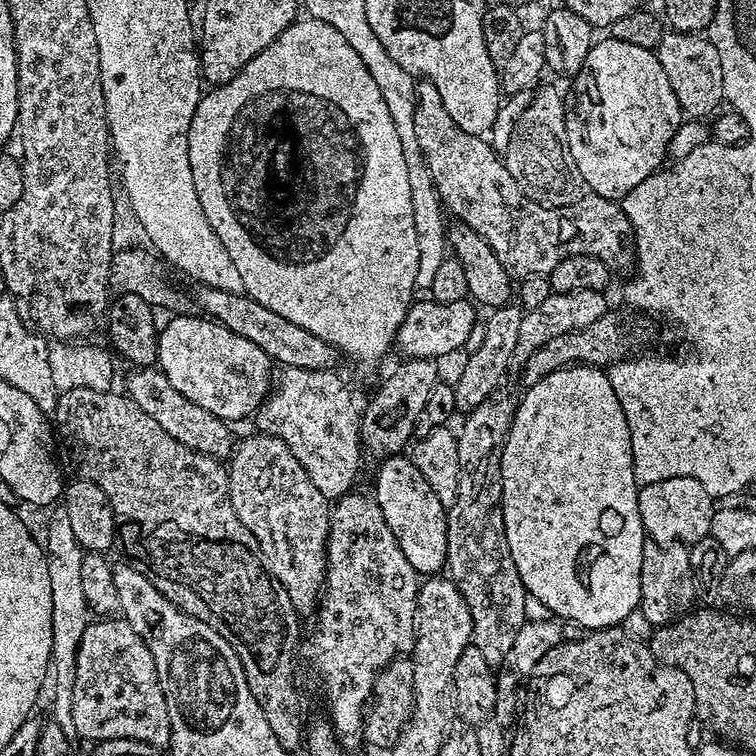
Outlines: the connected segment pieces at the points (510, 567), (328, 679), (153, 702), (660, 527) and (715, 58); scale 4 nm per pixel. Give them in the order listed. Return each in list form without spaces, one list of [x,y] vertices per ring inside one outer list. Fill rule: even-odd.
[[[496,394],[482,402],[473,412],[463,417],[464,429],[459,429],[458,462],[460,465],[460,485],[458,498],[448,514],[448,562],[446,572],[458,590],[464,595],[470,606],[472,615],[472,644],[482,650],[483,657],[493,670],[509,659],[514,638],[522,629],[524,618],[524,583],[518,574],[518,566],[514,566],[514,558],[510,558],[510,546],[506,542],[506,526],[502,518],[502,482],[500,467],[502,466],[502,450],[504,437],[508,435],[512,419],[516,416],[517,397]]]
[[[359,490],[347,492],[339,500],[331,505],[331,524],[329,526],[328,547],[327,547],[327,580],[324,583],[322,599],[318,604],[318,611],[315,613],[316,633],[312,637],[307,637],[302,648],[302,656],[308,659],[308,664],[320,675],[320,680],[324,683],[324,696],[328,699],[327,719],[331,720],[332,727],[336,729],[337,736],[356,736],[364,731],[364,717],[366,709],[376,691],[376,678],[401,654],[411,653],[416,644],[416,617],[417,613],[417,591],[418,573],[410,562],[406,562],[406,554],[402,554],[402,546],[398,546],[398,538],[386,526],[386,518],[378,506],[375,495],[363,496]]]
[[[96,618],[86,626],[86,634],[82,634],[82,642],[78,646],[78,658],[76,659],[77,667],[74,674],[74,682],[72,683],[72,699],[70,707],[72,707],[72,724],[76,727],[76,732],[80,736],[85,736],[88,742],[97,740],[109,740],[110,738],[130,738],[138,742],[146,742],[161,750],[167,749],[172,743],[172,731],[170,730],[170,714],[166,710],[166,698],[162,694],[162,686],[158,678],[158,670],[154,664],[154,654],[150,654],[150,650],[146,646],[146,642],[142,642],[142,638],[134,630],[134,626],[130,626],[127,620],[123,618]]]
[[[689,476],[666,478],[662,482],[645,484],[638,491],[638,510],[645,537],[653,544],[683,544],[699,542],[711,530],[714,497],[706,494],[706,486]]]
[[[668,30],[654,51],[658,62],[662,62],[662,70],[666,70],[666,78],[670,78],[670,86],[678,98],[678,106],[685,117],[708,118],[719,104],[725,103],[722,58],[720,52],[714,50],[707,35]]]

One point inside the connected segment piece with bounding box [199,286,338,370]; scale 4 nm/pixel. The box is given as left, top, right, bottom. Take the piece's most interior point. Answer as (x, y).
(289, 346)

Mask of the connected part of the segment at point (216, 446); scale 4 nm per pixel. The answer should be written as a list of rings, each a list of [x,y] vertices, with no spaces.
[[[149,366],[132,370],[128,376],[126,394],[131,400],[138,402],[138,406],[142,406],[142,410],[146,410],[146,414],[150,414],[150,418],[154,418],[154,422],[158,422],[158,426],[162,426],[162,430],[170,434],[170,438],[178,438],[182,446],[190,446],[190,450],[212,456],[221,462],[231,457],[234,449],[232,432],[228,429],[231,427],[214,414],[210,414],[210,410],[202,410],[202,406],[190,402],[190,398],[178,394],[178,390],[170,386],[170,378],[166,378],[166,374],[160,371],[159,367]]]

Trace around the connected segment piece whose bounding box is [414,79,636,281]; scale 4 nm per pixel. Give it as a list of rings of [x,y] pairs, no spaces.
[[[421,79],[416,85],[416,105],[414,106],[414,134],[418,138],[418,146],[424,155],[426,166],[432,175],[440,202],[449,213],[456,215],[455,219],[474,230],[494,250],[498,262],[506,270],[509,278],[524,280],[530,274],[547,276],[562,262],[562,258],[571,256],[593,256],[612,269],[613,273],[620,271],[631,273],[636,263],[635,247],[630,246],[632,227],[624,214],[624,209],[615,200],[607,200],[591,194],[581,195],[580,199],[565,208],[550,208],[547,204],[534,202],[514,182],[510,170],[505,166],[501,153],[492,147],[484,136],[466,134],[442,103],[442,94],[426,79]]]

